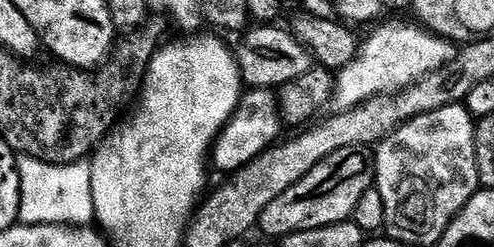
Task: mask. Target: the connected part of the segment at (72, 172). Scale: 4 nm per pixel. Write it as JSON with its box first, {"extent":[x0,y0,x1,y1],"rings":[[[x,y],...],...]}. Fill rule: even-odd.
{"extent":[18,156,95,227],"rings":[[[23,156],[18,162],[18,174],[22,180],[21,224],[86,227],[95,220],[89,164],[53,165],[51,161]]]}

